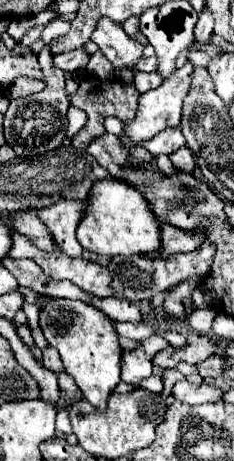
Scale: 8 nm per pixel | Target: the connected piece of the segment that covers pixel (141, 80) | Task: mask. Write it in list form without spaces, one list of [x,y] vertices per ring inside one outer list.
[[[137,72],[135,74],[135,88],[139,94],[145,94],[151,88],[157,88],[163,82],[163,78],[155,72]]]

